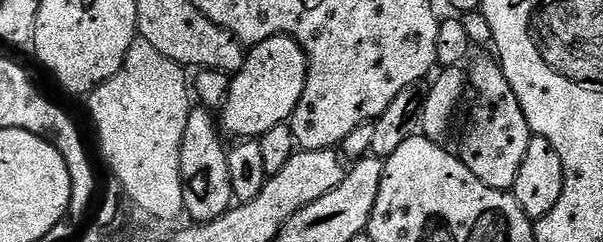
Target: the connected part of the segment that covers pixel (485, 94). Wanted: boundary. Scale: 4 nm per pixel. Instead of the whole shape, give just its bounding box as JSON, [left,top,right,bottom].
[458,60,534,191]

